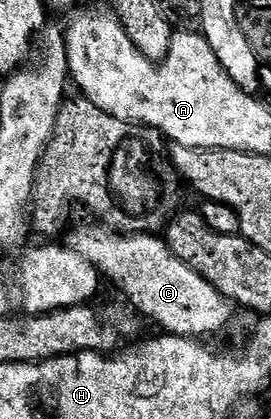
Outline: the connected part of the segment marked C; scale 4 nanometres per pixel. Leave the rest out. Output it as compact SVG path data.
M102 222L96 224L82 224L68 240L69 247L76 254L80 254L102 273L115 280L122 286L122 292L143 312L151 316L156 323L162 324L161 328L167 335L188 336L191 338L204 338L206 334L218 332L226 327L231 320L235 305L224 295L218 293L196 270L190 268L183 261L173 255L165 239L154 234L123 234L114 231Z

